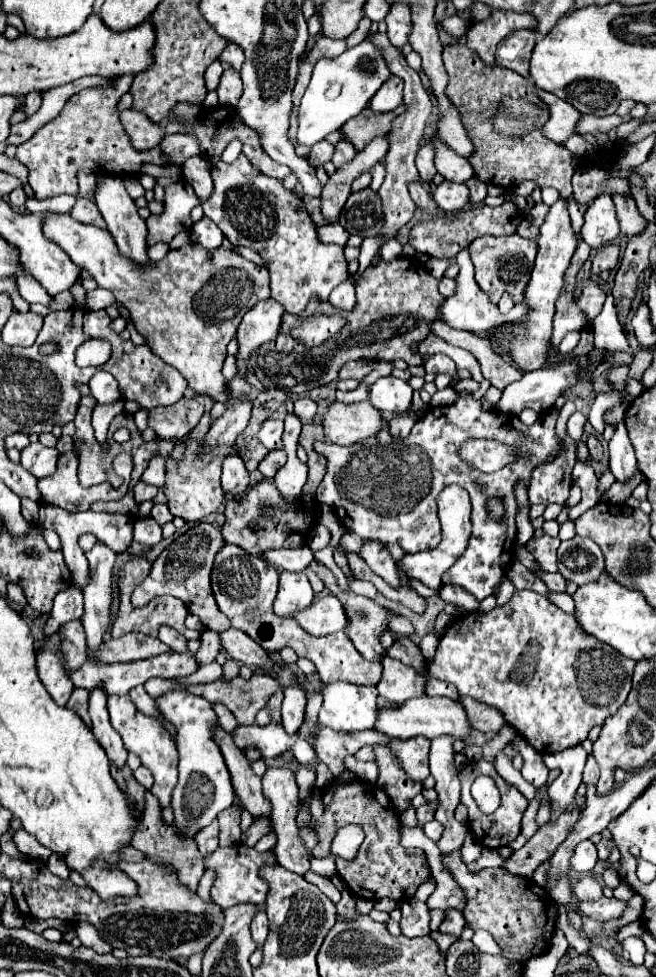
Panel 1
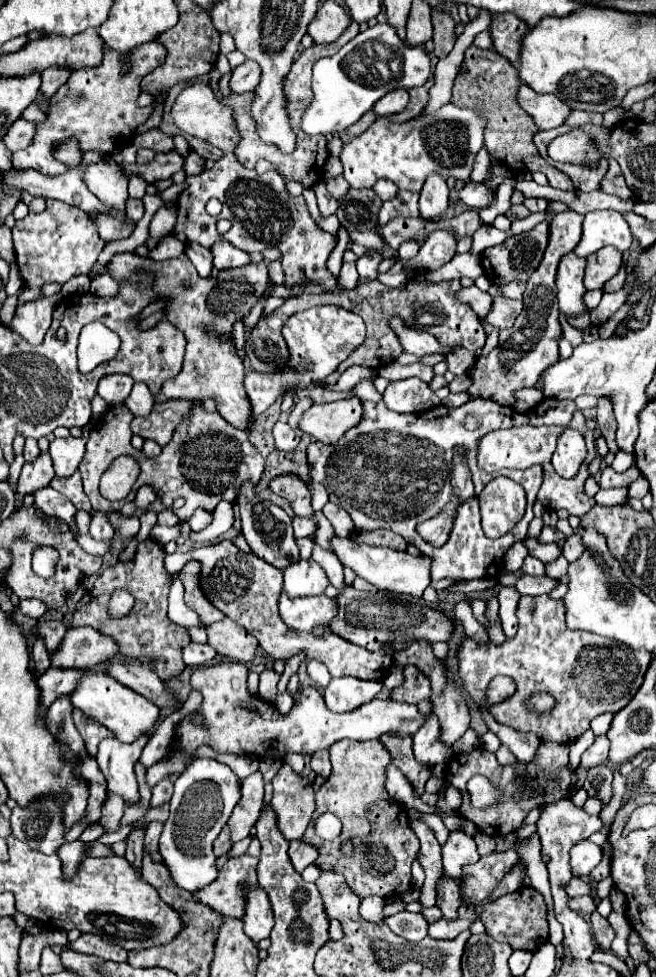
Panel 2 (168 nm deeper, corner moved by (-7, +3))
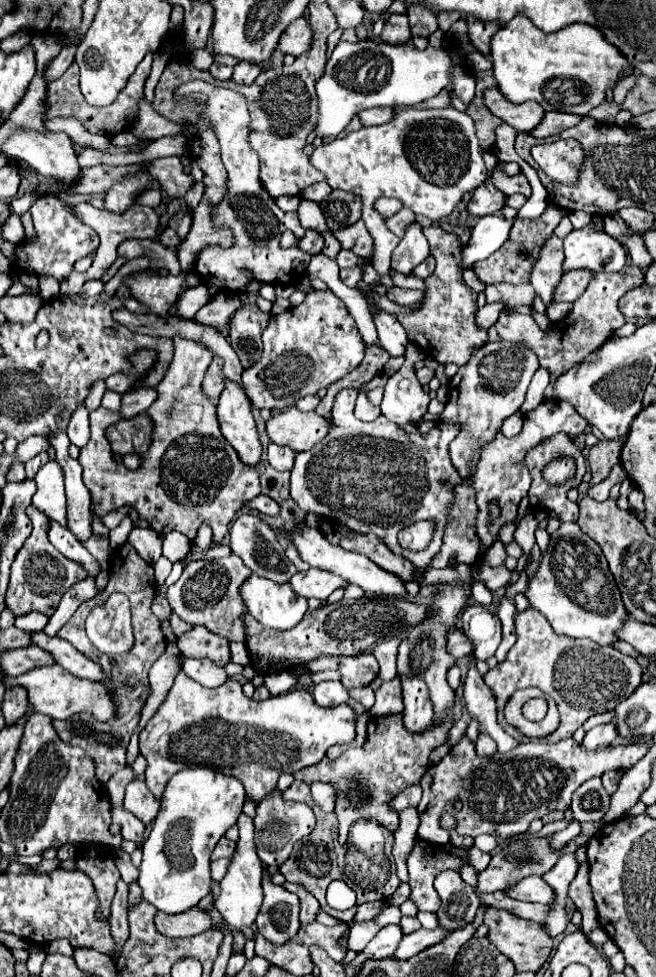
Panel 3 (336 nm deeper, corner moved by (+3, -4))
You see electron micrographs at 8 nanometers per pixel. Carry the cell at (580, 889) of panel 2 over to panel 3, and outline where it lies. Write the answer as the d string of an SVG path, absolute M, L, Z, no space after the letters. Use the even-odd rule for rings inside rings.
M529 876L521 880L521 884L515 884L509 888L507 896L515 900L525 900L525 902L539 902L539 904L551 904L555 900L555 890L545 884L541 876Z

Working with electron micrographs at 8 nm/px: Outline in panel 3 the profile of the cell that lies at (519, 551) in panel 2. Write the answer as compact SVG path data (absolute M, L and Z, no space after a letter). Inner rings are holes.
M475 582L471 586L471 598L473 598L473 602L477 602L481 606L489 606L493 602L493 594L491 594L491 590L487 590L485 582L481 582L481 584Z

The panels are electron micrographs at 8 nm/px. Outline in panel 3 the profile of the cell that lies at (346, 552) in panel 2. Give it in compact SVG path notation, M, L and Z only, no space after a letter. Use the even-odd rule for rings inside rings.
M305 526L305 530L303 530L301 536L293 536L289 532L289 540L295 544L301 560L305 560L313 568L321 568L321 570L333 572L333 574L345 578L349 584L357 584L365 592L371 592L371 594L377 594L377 596L407 596L407 590L405 590L407 582L403 578L399 578L393 572L383 570L381 566L377 566L375 562L371 562L369 558L365 558L365 556L361 556L357 552L349 552L349 550L345 550L341 546L329 544L329 540L325 540L325 536L323 536L321 530Z

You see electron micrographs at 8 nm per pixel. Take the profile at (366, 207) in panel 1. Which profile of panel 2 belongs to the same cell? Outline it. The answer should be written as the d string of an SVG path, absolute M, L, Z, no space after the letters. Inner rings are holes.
M349 189L347 199L341 197L337 203L335 215L347 231L373 231L377 227L381 199L373 189Z

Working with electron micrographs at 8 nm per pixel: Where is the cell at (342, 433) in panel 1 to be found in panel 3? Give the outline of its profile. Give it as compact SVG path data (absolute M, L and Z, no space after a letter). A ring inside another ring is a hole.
M289 408L271 416L267 422L267 432L275 444L301 452L311 450L317 442L321 442L329 434L331 426L331 418L319 416L317 412L301 412L297 408Z

